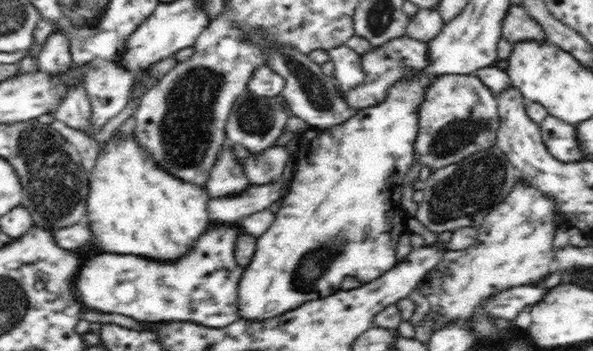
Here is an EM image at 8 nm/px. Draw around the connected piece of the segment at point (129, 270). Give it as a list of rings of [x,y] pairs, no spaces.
[[[211,224],[193,243],[193,248],[175,262],[160,262],[140,254],[95,253],[85,258],[72,290],[87,311],[120,314],[139,322],[190,321],[205,327],[224,328],[239,319],[238,283],[245,267],[236,262],[234,247],[241,233],[243,229],[236,224]]]

